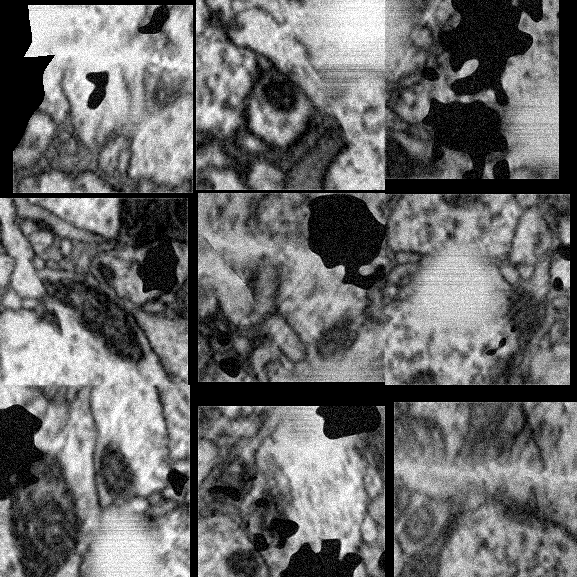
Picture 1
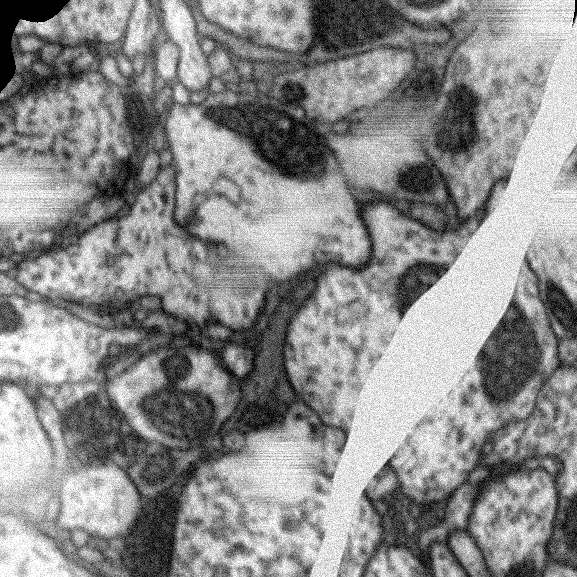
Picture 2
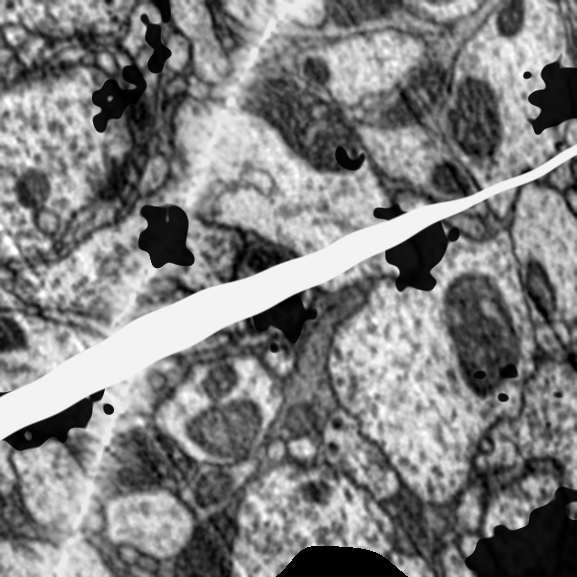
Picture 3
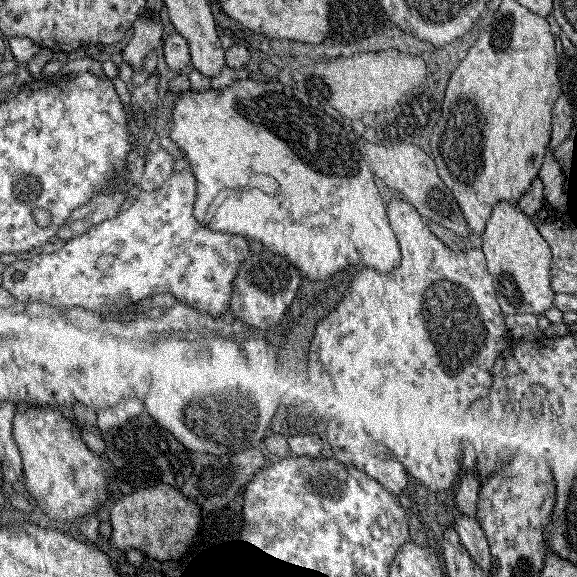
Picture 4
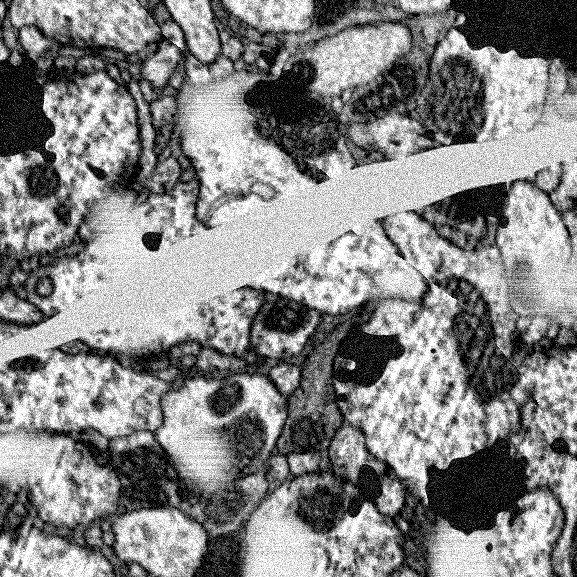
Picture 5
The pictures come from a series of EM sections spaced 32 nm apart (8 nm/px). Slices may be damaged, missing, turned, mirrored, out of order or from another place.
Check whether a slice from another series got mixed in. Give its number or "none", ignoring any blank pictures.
none

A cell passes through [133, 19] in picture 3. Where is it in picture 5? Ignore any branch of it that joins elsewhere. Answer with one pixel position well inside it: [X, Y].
[164, 63]

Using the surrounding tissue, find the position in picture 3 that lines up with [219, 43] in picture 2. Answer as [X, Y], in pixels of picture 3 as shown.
[241, 38]

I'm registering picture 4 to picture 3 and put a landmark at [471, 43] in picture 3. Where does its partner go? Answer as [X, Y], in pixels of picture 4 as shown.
[465, 64]

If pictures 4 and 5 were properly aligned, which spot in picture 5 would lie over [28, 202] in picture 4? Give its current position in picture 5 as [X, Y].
[47, 196]

